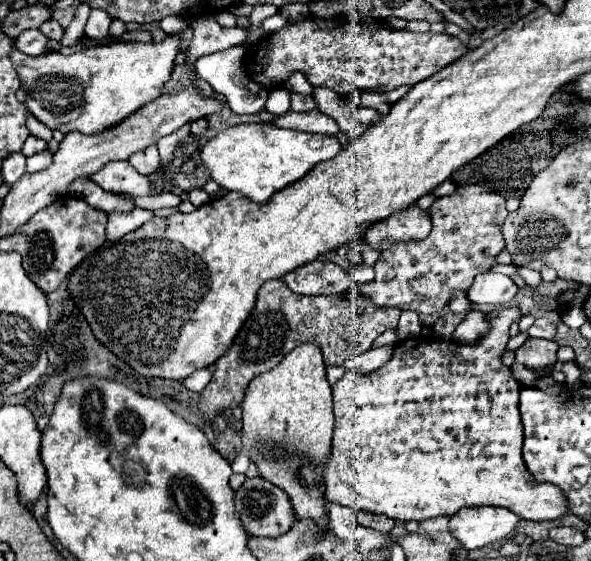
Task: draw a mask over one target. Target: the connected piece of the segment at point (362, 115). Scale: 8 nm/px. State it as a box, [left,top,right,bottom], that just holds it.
[354,107,380,123]

